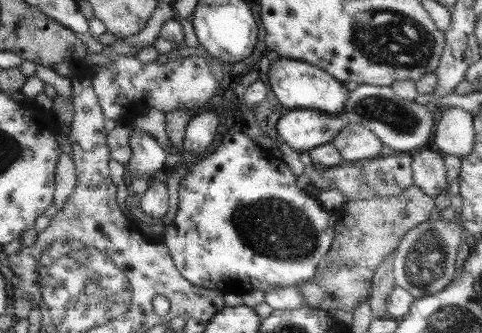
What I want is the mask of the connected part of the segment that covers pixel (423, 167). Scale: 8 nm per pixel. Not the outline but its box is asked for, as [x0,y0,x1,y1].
[413,149,448,198]

